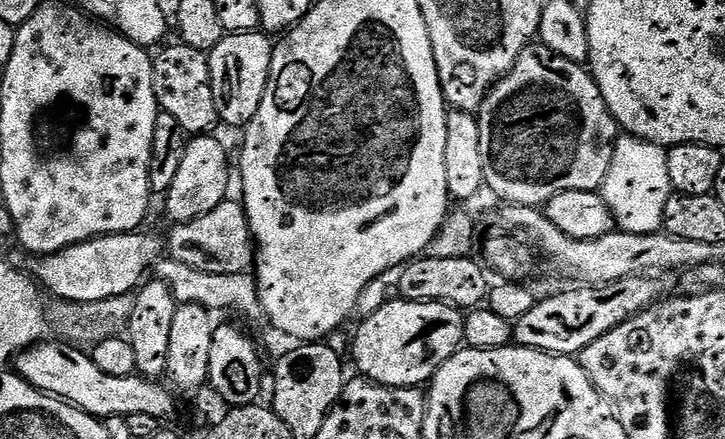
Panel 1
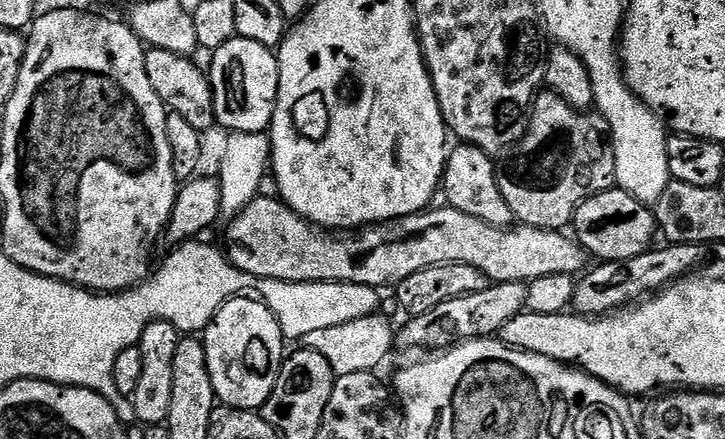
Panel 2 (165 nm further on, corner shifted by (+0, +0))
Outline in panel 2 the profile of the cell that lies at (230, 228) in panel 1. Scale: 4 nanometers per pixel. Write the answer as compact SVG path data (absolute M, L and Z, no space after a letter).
M258 195L241 212L231 217L228 228L226 255L230 263L246 274L262 278L282 278L286 282L354 282L377 290L401 284L410 274L426 270L430 266L462 262L474 266L488 276L489 281L501 284L527 282L546 274L580 274L585 271L586 253L571 235L551 228L527 226L497 226L487 224L482 218L474 218L451 206L429 207L412 216L397 216L395 220L383 220L381 224L369 224L355 230L325 230L309 220L304 220L293 208L277 197Z

